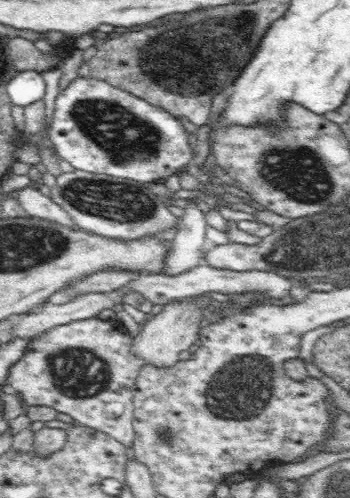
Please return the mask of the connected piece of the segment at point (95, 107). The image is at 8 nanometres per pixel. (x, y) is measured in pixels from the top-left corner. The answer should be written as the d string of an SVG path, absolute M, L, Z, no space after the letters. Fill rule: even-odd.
M92 76L76 78L66 87L56 96L49 139L59 158L76 171L151 184L193 164L193 137L166 110Z

